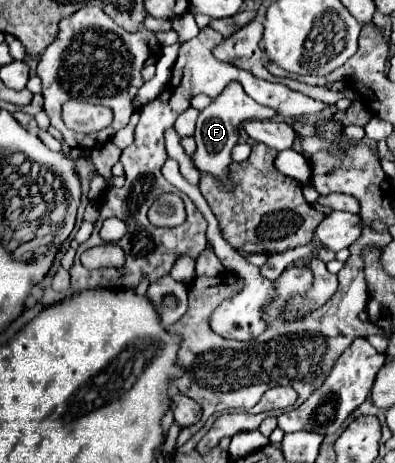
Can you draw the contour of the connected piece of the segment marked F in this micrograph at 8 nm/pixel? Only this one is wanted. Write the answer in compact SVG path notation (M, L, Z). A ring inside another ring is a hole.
M230 83L220 97L216 97L204 111L200 111L198 121L196 121L196 131L194 131L194 139L196 139L196 153L192 157L194 167L198 169L198 173L208 173L208 175L216 175L222 183L224 191L232 191L234 183L228 177L228 167L234 163L232 161L232 149L240 139L240 125L246 123L248 119L272 119L276 117L278 111L272 107L264 107L260 103L256 103L254 99L250 99L244 89L238 83Z

